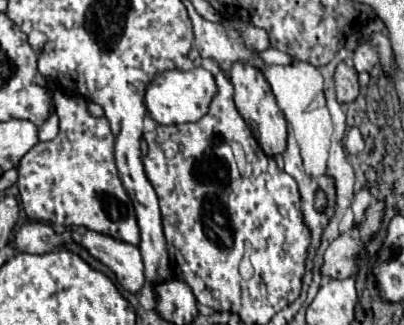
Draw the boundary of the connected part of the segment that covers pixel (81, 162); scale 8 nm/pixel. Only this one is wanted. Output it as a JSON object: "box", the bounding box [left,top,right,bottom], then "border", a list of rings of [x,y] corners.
{"box":[17,91,141,245],"border":[[[55,91],[53,103],[59,115],[59,135],[53,141],[37,143],[17,167],[17,187],[29,219],[59,227],[87,227],[113,239],[139,245],[141,237],[133,203],[121,185],[113,157],[115,139],[109,121],[105,121],[105,117],[91,117],[83,97]]]}

